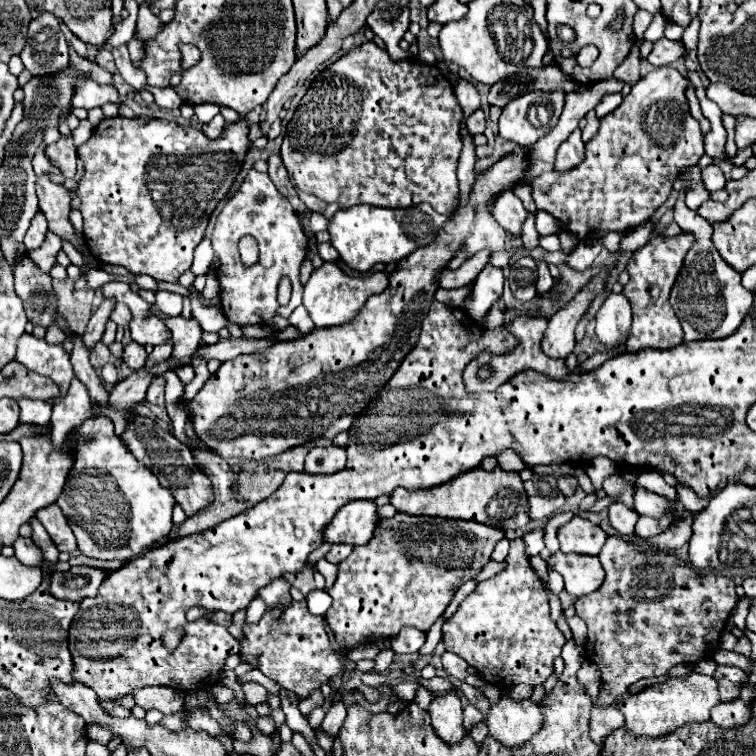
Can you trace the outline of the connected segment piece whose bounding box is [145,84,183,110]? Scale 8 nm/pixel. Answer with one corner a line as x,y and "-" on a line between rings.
150,85
145,86
145,90
151,92
157,103
159,103
159,107
167,110
173,110
180,107
183,104
183,101
178,97
174,88
158,88

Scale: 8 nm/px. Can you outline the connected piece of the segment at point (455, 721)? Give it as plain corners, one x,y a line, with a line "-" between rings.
448,691
446,695
436,695
428,707
428,713
432,717
434,731
442,741
458,743
466,735
462,723
462,703
454,691

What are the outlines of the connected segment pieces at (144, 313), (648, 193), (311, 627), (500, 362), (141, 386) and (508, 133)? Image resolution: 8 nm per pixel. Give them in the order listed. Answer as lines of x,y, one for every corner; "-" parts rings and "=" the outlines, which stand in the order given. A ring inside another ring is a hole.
112,281
102,287
104,295
114,295
116,301
124,303
132,311
132,321
130,321
130,331
132,331
132,341
140,345
159,345
170,339
170,331
165,322
150,313
150,305
143,300
138,293
130,291
126,283
122,281
=
666,65
644,75
632,91
624,97
622,105
600,119
600,129
594,139
586,143
586,157
580,165
560,173
552,169
532,179
532,197
538,209
548,211
560,225
578,241
594,241
606,237
610,231
626,231
650,219
654,211
668,199
674,181
688,165
696,165
704,155
704,135
698,121
690,115
684,89
690,81
674,67
=
292,601
284,607
268,609
256,625
244,625
244,635
246,637
240,643
240,659
274,679
282,689
296,693
300,699
308,697
314,689
320,689
328,677
354,669
354,663
346,659
346,653
340,661
338,653
332,651
322,617
312,615
306,601
=
516,317
510,321
510,325
506,327
516,339
518,345
508,351
508,355
492,355
492,353
480,353
476,359
472,359
472,363
468,363
464,367
464,389
468,393
482,393
482,391
496,391
500,385
504,385
508,379
512,379
514,375
518,375
520,371
540,371
542,375
554,377
554,379
564,379
568,375
568,367
566,367
566,359
552,359
550,355
544,355
544,351
540,351
540,339
546,331
546,319
542,317
-
480,365
490,365
494,369
494,375
488,381
478,381
476,379
476,371
=
168,359
160,365
154,365
152,369
140,369
140,371
134,371
128,379
122,379
114,385
114,389
110,391
110,397
108,397
108,405
112,409
128,409
128,407
136,407
144,397
146,397
146,389
152,381
152,377
156,375
162,375
164,371
172,369
174,367
174,361
=
534,91
534,93
522,95
522,97
516,97
516,99
512,99
512,103
508,103
502,109
502,115
498,121
500,135
516,145
530,147
532,143
536,143
540,137
548,135
556,127
562,107
564,107
564,93
562,91
552,91
552,93

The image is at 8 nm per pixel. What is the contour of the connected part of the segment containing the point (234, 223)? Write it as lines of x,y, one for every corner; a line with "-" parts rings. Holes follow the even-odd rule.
250,169
246,179
242,181
240,189
234,193
234,197
230,197
224,205
224,209
220,211
218,219
216,219
216,227
212,233
212,247
216,257
220,259
218,265
218,281
220,281
220,307
226,315
228,321
238,323
238,325
246,325
246,323
270,323
270,319
274,315
282,315
282,317
290,317
290,313
302,305
302,283
300,283
300,267
306,259
306,235
304,229
298,221
296,211
292,209
292,205
288,203
288,199
284,195
278,193
278,189
274,187
274,183
270,181
268,173
260,173
256,169
-
242,235
254,235
260,247
260,259
256,265
252,267
244,267
240,261
240,253
238,253
238,241
-
288,277
292,281
292,299
286,307
282,307
278,303
278,285
280,281

